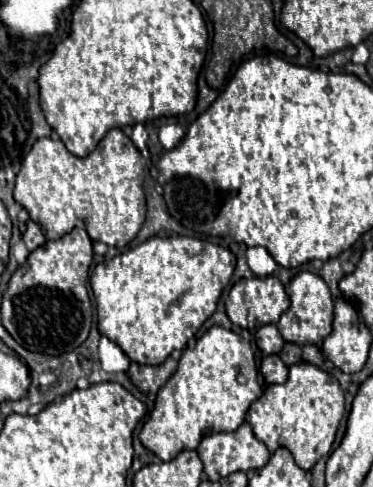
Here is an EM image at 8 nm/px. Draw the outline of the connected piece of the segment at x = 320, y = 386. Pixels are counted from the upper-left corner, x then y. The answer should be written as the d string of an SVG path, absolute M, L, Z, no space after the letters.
M302 362L290 368L290 376L284 384L268 386L250 406L248 424L252 426L254 436L264 442L272 454L278 448L286 448L302 470L310 470L320 458L330 454L342 416L344 394L338 380L324 370Z

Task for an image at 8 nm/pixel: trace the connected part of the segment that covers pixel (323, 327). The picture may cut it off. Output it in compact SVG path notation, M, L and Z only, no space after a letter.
M300 272L288 286L288 296L290 298L290 308L280 316L278 320L278 330L286 342L306 346L314 344L318 346L330 332L332 332L332 310L334 310L334 300L332 294L326 286L326 282L312 272Z

